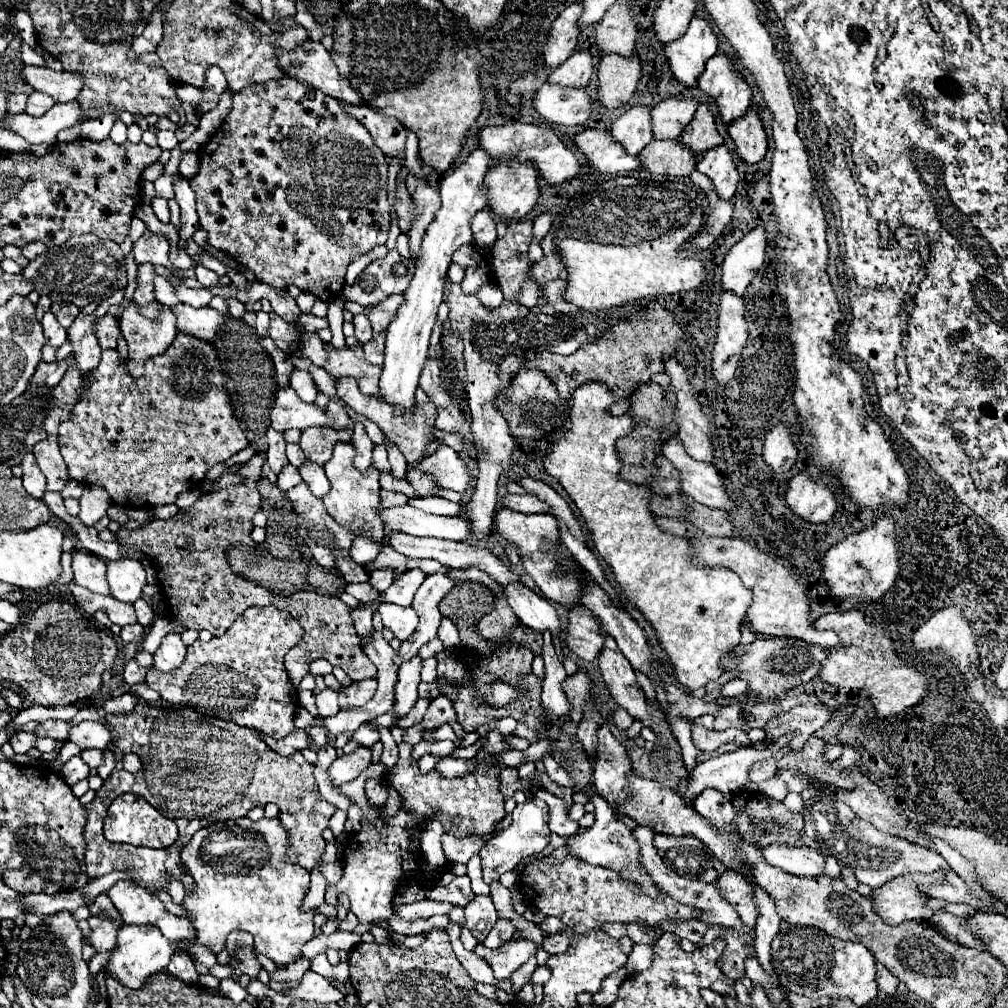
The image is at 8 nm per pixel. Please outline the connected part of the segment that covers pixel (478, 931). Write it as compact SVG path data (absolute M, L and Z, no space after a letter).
M475 896L465 908L465 924L471 934L483 942L483 938L491 932L493 924L497 922L497 910L487 896Z

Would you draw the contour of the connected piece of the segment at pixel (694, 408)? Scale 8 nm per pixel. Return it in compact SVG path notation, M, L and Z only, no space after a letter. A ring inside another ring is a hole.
M661 356L665 374L671 378L669 390L675 392L675 424L677 424L677 438L683 444L683 448L693 456L695 460L713 462L713 448L711 448L711 422L703 414L691 384L689 376L685 374L683 366L677 364L671 356Z

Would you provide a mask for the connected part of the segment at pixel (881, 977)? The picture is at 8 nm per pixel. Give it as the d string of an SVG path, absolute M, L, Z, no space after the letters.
M879 962L875 964L877 966L877 986L879 990L883 990L885 994L895 994L895 988L897 988L897 980L889 974L889 970L885 970L885 966L881 966Z

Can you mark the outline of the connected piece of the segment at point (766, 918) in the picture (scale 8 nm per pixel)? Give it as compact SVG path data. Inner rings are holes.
M741 868L739 872L741 872L741 876L753 886L753 902L755 902L757 912L759 912L757 924L755 924L755 934L757 934L757 938L755 938L755 952L757 952L759 964L763 966L763 970L769 972L771 982L773 982L775 986L779 986L777 976L775 976L773 970L771 970L771 940L773 940L773 938L777 936L777 932L779 932L781 918L779 918L779 914L777 914L777 910L775 910L775 902L771 900L771 896L765 894L765 890L763 890L749 874L745 874L743 868Z

